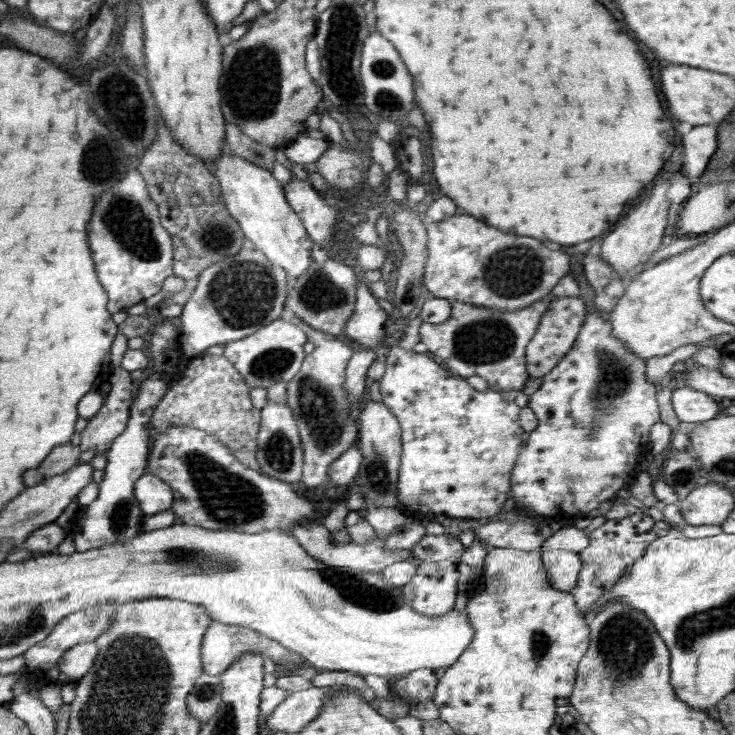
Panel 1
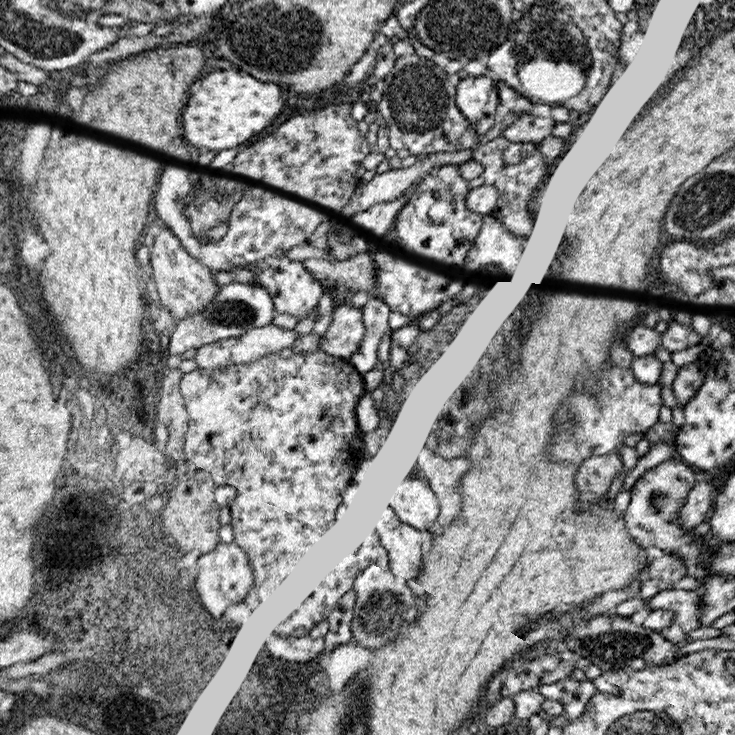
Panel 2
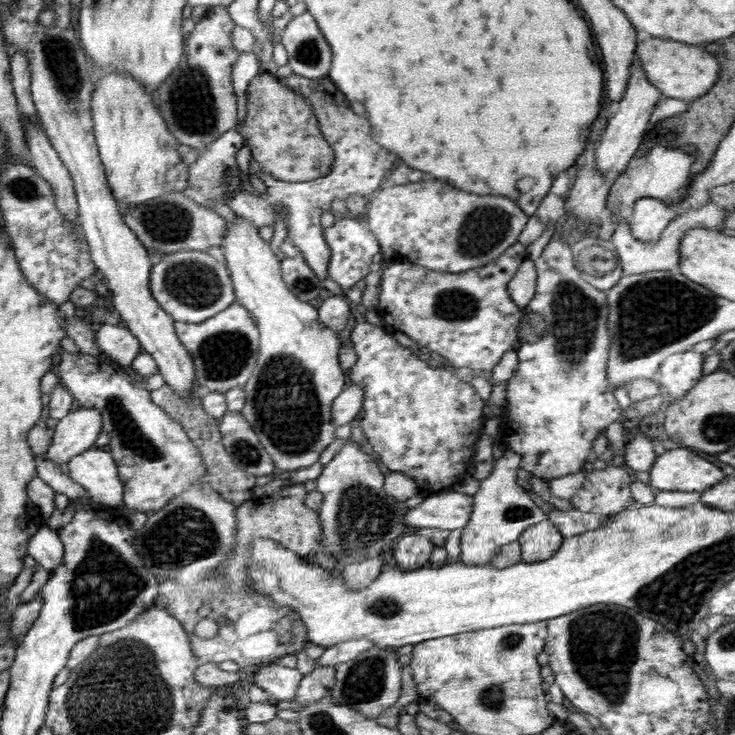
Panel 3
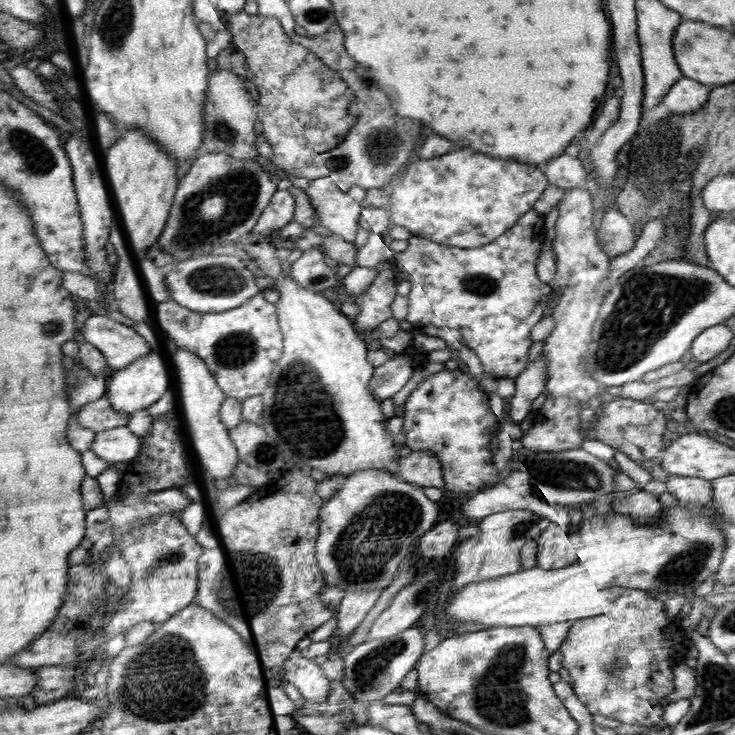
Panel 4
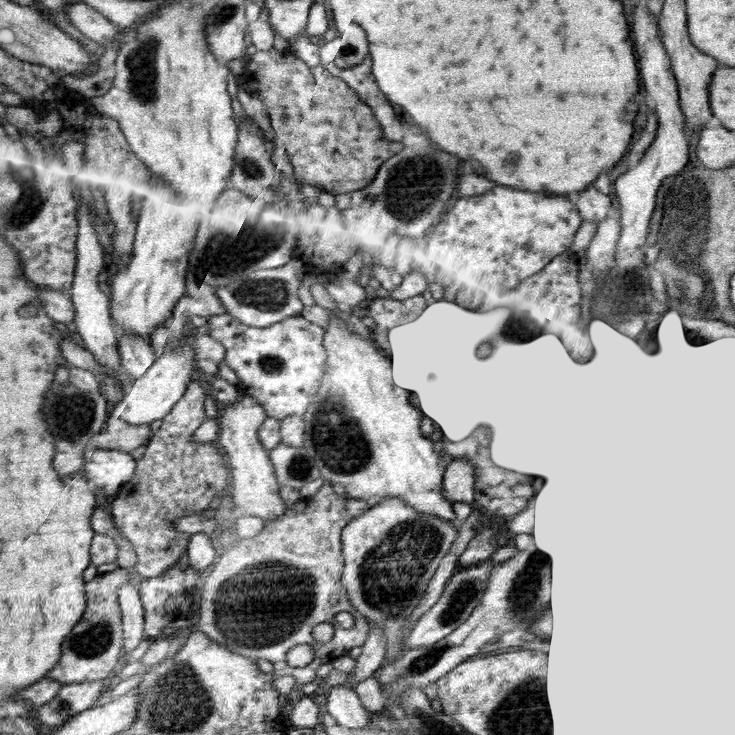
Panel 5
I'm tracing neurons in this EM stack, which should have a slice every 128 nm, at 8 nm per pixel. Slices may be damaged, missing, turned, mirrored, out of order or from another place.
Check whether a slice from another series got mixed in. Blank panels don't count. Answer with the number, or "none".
2

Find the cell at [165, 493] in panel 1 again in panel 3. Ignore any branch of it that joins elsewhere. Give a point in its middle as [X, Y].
[94, 469]

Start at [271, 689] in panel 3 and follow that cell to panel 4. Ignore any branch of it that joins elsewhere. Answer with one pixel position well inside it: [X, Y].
[308, 677]

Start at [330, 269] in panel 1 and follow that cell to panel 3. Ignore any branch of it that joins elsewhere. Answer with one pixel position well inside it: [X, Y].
[301, 280]

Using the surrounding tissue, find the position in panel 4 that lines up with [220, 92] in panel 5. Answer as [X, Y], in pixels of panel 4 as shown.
[198, 66]

